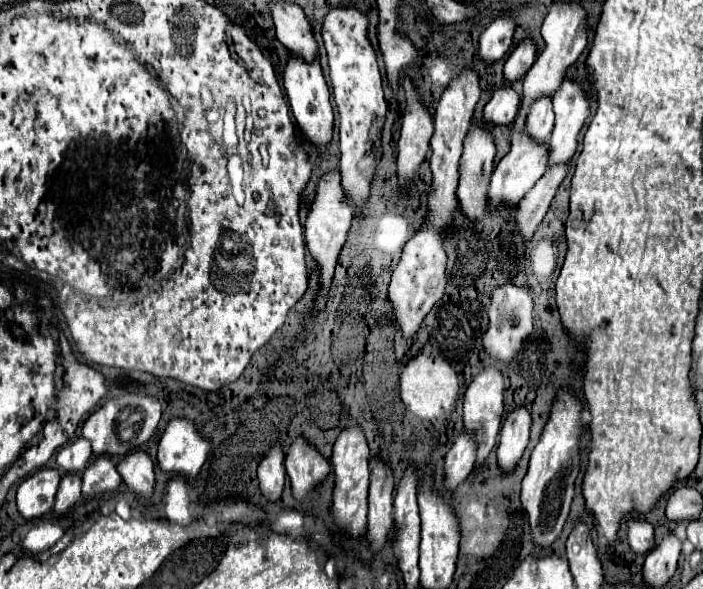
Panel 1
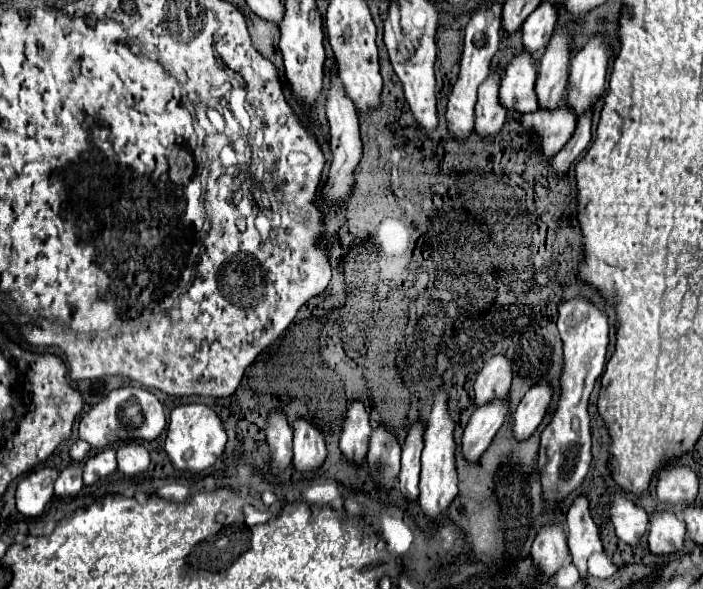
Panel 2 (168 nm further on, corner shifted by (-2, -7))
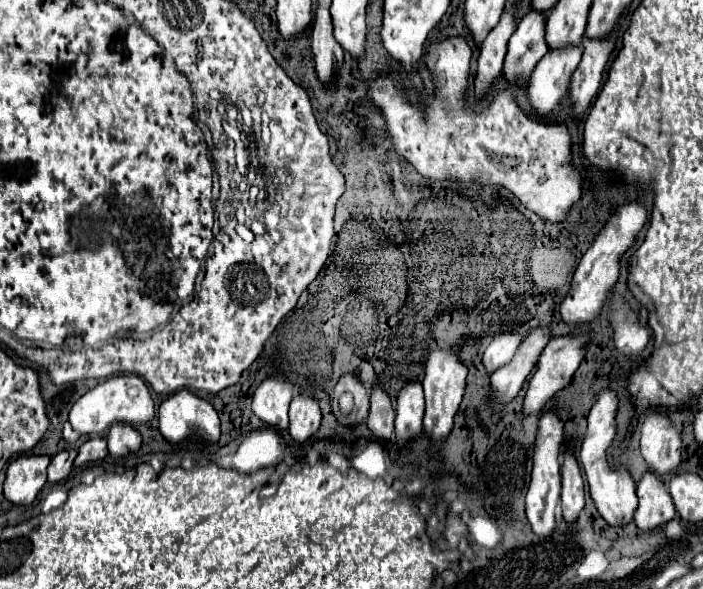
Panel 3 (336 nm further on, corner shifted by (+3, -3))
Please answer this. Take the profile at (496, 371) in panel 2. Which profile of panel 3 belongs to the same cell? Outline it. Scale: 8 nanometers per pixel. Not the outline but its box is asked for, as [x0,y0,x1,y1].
[484,331,522,373]

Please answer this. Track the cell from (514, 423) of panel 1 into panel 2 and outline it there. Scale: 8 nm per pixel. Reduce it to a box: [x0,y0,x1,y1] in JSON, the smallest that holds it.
[513,383,551,441]

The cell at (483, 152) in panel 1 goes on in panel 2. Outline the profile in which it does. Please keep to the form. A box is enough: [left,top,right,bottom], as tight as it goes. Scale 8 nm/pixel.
[475,73,505,139]

